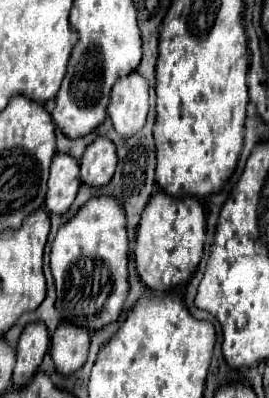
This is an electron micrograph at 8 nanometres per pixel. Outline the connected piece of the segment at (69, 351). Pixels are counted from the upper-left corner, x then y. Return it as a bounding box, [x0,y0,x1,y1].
[49,323,89,375]

